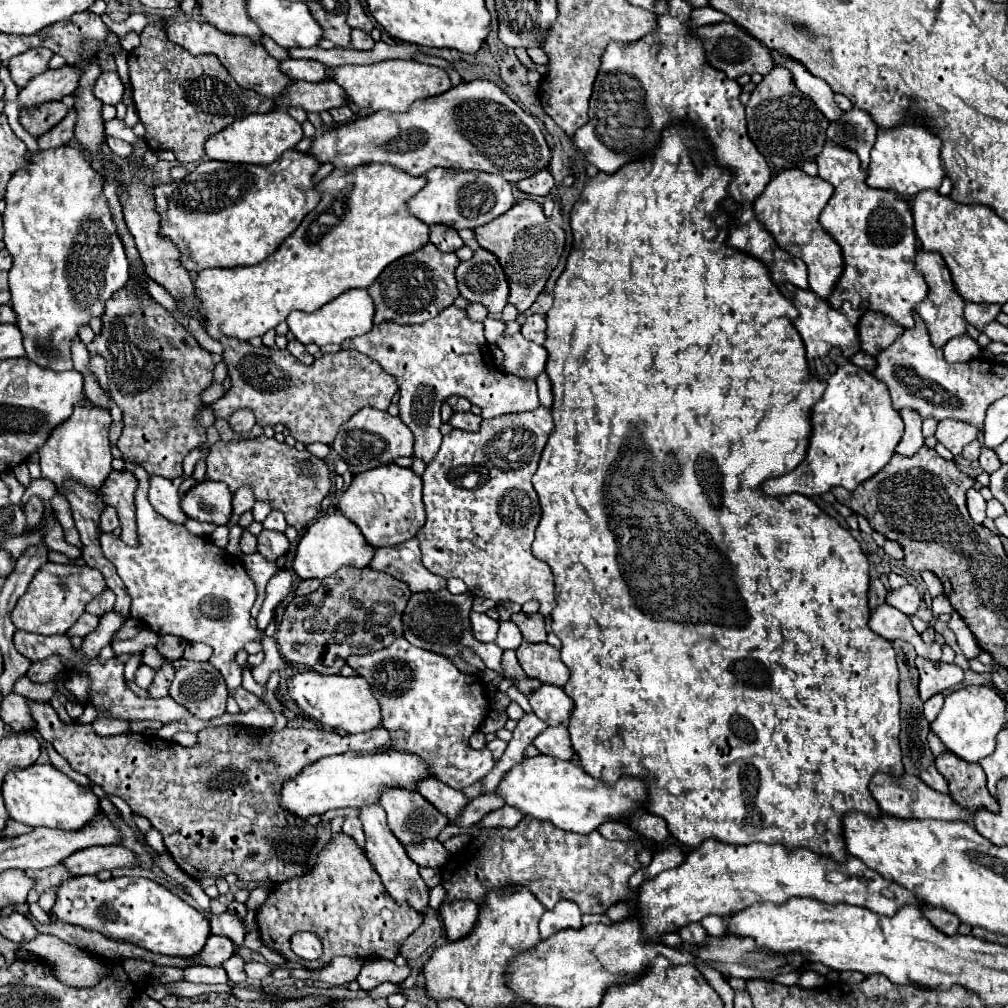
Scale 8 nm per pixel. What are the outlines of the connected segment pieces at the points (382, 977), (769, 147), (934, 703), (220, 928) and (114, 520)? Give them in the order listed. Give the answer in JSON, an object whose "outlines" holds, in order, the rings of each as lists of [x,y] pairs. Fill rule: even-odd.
{"outlines":[[[[367,960],[365,966],[361,968],[359,974],[359,986],[363,990],[373,990],[383,982],[403,982],[409,976],[411,968],[403,966],[399,968],[395,962],[391,960]]],[[[773,68],[751,92],[751,100],[747,104],[749,138],[767,162],[777,168],[801,168],[803,162],[813,160],[825,144],[827,126],[829,120],[825,120],[825,116],[795,88],[795,84],[791,84],[791,76],[785,68]]],[[[935,694],[935,696],[931,696],[931,698],[925,702],[925,718],[927,718],[929,722],[933,722],[933,720],[937,718],[939,710],[943,708],[943,702],[945,702],[945,696],[943,696],[943,694]]],[[[229,912],[211,916],[211,934],[227,936],[235,946],[241,946],[245,940],[245,926],[239,922],[239,918],[231,916]]],[[[105,506],[103,514],[101,514],[101,532],[113,532],[115,528],[119,528],[117,510],[113,506]]]]}

